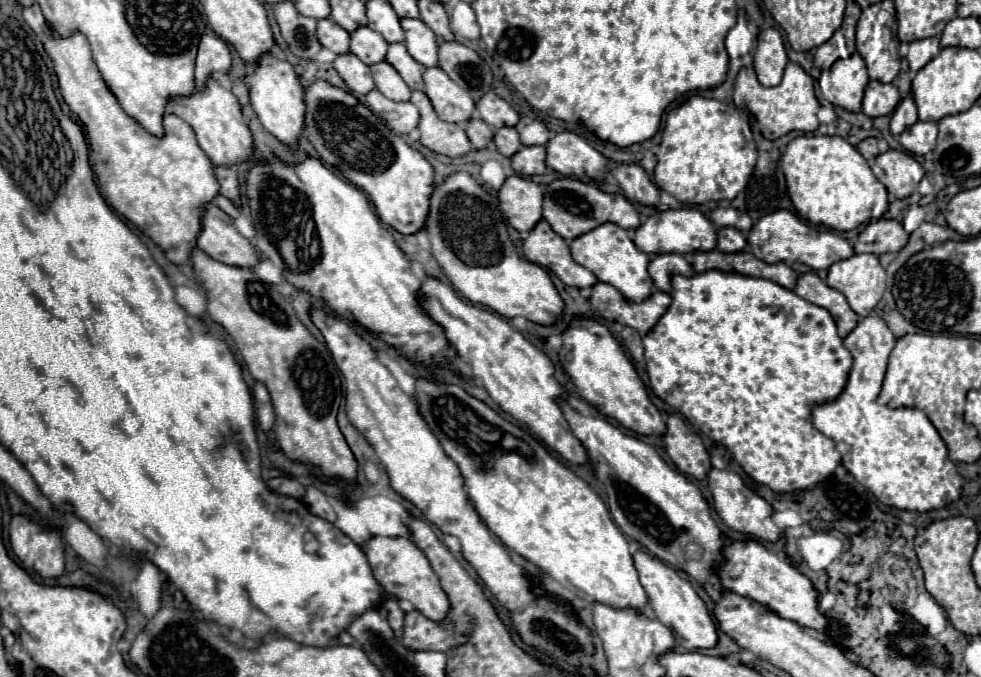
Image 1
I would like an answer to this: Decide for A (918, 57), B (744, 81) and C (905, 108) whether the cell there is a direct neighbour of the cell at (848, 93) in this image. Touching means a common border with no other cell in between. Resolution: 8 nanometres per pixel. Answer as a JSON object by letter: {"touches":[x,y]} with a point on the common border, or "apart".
{"A":"apart","B":{"touches":[816,89]},"C":"apart"}

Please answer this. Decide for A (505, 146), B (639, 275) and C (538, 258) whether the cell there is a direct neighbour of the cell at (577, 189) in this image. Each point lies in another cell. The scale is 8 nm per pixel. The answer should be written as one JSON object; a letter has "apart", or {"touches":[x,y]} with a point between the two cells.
{"A":"apart","B":{"touches":[599,225]},"C":{"touches":[553,230]}}

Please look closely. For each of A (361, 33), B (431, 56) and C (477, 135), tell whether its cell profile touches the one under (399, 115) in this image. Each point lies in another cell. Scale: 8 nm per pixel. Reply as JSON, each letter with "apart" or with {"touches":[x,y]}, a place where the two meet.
{"A":"apart","B":"apart","C":"apart"}

